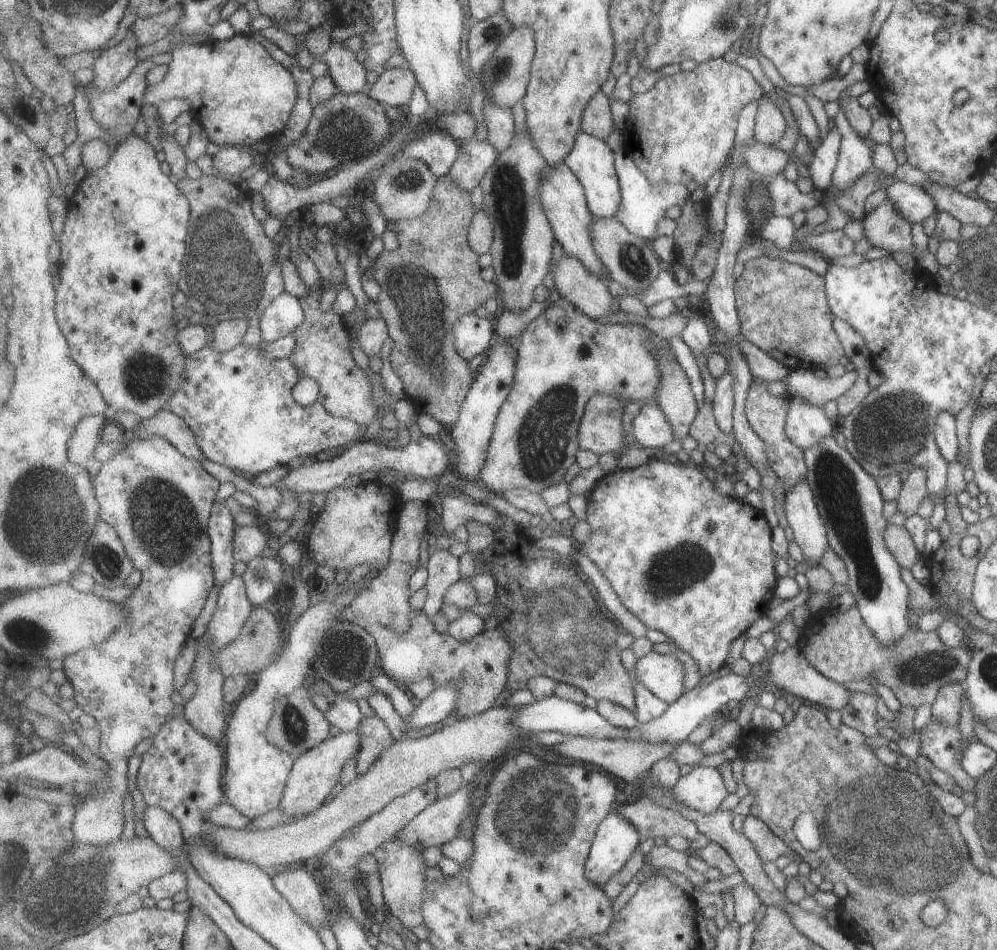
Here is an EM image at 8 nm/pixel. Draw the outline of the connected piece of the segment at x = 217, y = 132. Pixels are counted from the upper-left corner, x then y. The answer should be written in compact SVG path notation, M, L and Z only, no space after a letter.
M236 34L226 41L211 39L203 44L187 44L179 40L174 46L170 69L158 85L148 86L144 102L155 105L161 100L181 98L188 102L193 120L204 128L209 141L221 147L240 147L253 149L259 141L279 138L300 98L299 89L292 72L280 61L275 60L269 49L259 44L251 35Z

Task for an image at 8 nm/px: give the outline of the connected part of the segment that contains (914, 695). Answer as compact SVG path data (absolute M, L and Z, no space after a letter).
M853 606L849 612L839 612L838 609L821 610L807 624L799 645L807 660L811 662L811 666L837 684L858 680L866 680L870 683L877 678L877 682L889 686L891 695L896 699L897 704L913 710L921 704L931 704L944 684L960 683L967 676L967 665L973 651L961 644L949 647L940 640L937 632L923 632L917 628L910 629L908 634L896 644L885 646L877 640L876 633L869 628L869 625L865 624L864 617L861 616L857 606Z

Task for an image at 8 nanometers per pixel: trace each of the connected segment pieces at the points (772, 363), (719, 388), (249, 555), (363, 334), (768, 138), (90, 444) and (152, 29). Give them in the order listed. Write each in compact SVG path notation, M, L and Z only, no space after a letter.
M742 335L739 338L739 348L743 350L743 356L751 366L751 372L758 379L770 382L781 381L782 378L788 378L792 373L791 368L787 368L783 362L773 358L770 353L764 352L755 344L751 344Z
M729 371L717 379L716 393L712 401L716 422L719 428L727 434L734 432L735 394L733 394L733 382L735 380Z
M255 525L237 527L233 539L236 562L248 563L263 554L263 550L268 550L267 540L265 532Z
M373 315L355 333L351 332L351 343L357 343L370 357L379 355L383 344L389 340L388 324L381 316Z
M767 95L758 100L756 116L756 140L768 145L776 143L788 130L789 124L783 112L773 104Z
M89 415L77 423L68 442L68 457L73 464L85 465L93 458L94 450L102 443L102 430L110 415Z
M182 2L168 11L159 13L152 17L138 17L131 25L129 30L132 31L138 44L153 44L161 38L165 38L176 22L180 19L182 13Z

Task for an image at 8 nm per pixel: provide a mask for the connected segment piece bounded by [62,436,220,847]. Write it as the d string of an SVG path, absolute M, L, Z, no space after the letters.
M162 436L136 438L120 448L115 456L102 463L92 479L100 504L100 518L112 524L126 547L128 557L140 571L140 583L123 603L128 619L100 643L74 652L65 658L62 666L73 686L73 698L84 713L96 720L100 731L97 754L108 764L106 779L84 801L74 818L74 842L106 847L123 834L127 816L123 814L125 796L129 794L129 758L139 742L155 736L167 720L177 711L170 700L175 692L175 660L190 637L193 622L199 618L211 588L216 584L212 561L212 544L208 535L208 522L219 490L219 480L211 476L201 461L183 456L173 444Z

